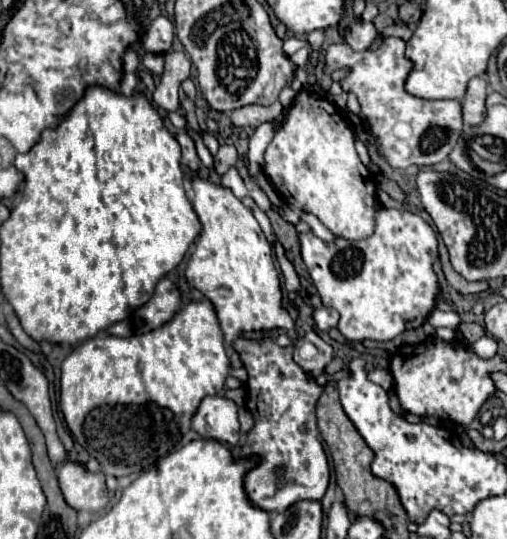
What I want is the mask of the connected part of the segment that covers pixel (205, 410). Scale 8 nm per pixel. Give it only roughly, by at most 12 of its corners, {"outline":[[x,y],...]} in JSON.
{"outline":[[204,397],[192,429],[234,447],[240,439],[236,403]]}

